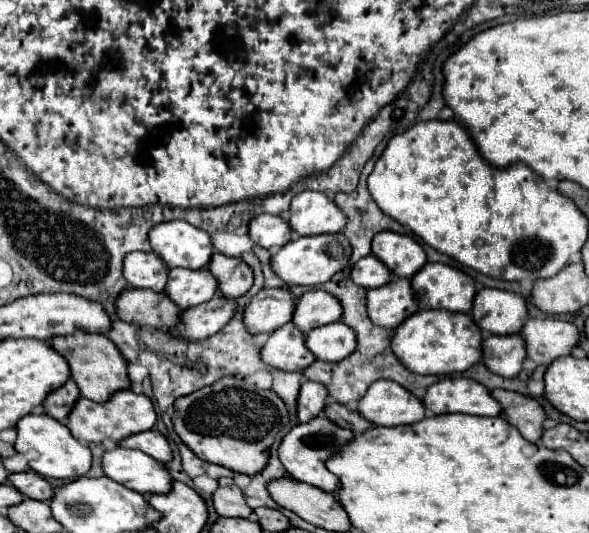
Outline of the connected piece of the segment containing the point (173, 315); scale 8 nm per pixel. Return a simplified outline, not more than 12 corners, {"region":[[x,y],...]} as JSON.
{"region":[[134,287],[118,297],[124,321],[174,329],[182,317],[166,293]]}

